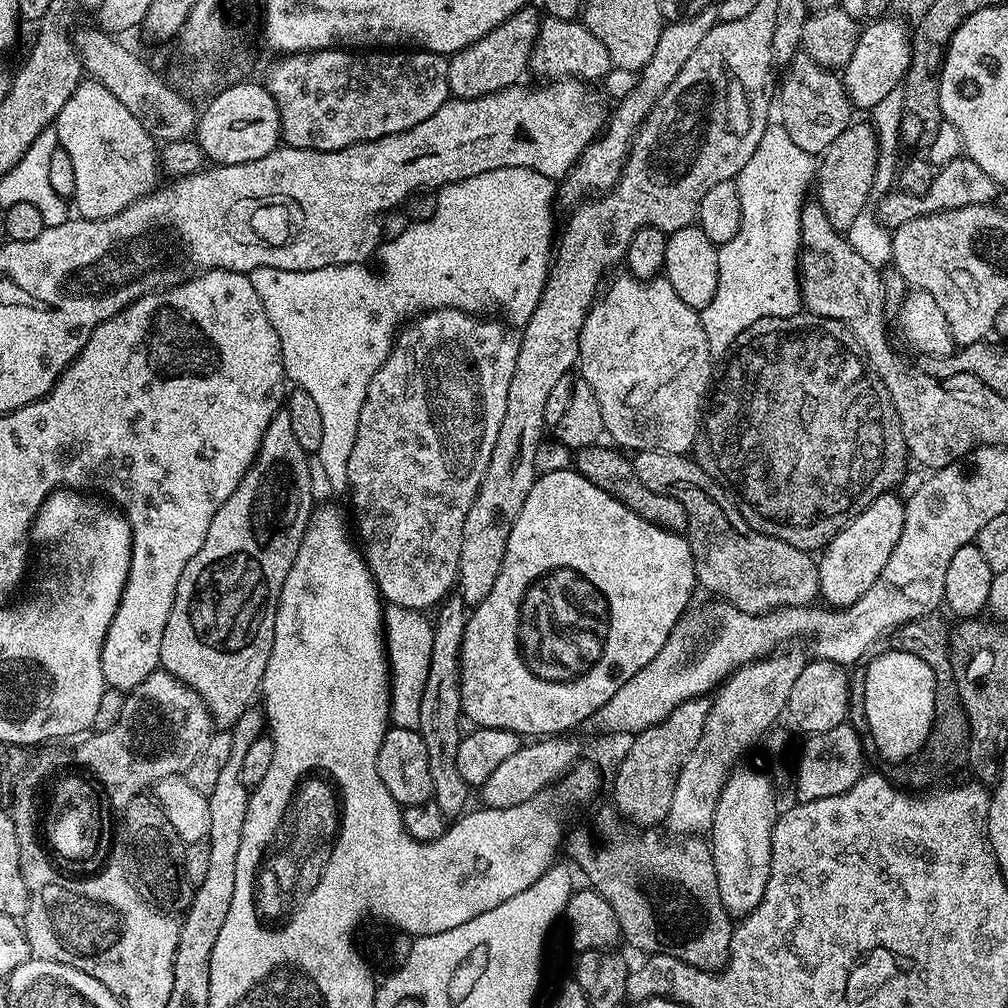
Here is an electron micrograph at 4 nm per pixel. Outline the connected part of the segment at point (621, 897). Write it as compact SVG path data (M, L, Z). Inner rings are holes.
M604 816L594 817L592 828L596 831L596 840L600 844L591 844L590 841L584 840L573 850L572 856L580 863L580 868L584 871L585 878L588 879L585 881L587 881L595 892L602 894L602 898L606 898L606 902L610 902L610 906L614 909L614 918L618 918L618 926L620 927L623 943L625 945L628 943L630 947L644 952L640 954L673 956L679 960L687 960L690 966L694 966L703 972L721 971L724 965L728 963L728 951L730 950L730 942L732 941L734 920L733 917L729 916L726 906L722 906L722 894L718 894L718 878L714 874L714 862L712 861L712 849L709 841L696 834L665 835L663 831L660 833L660 830L641 830L623 818L615 819L607 820Z

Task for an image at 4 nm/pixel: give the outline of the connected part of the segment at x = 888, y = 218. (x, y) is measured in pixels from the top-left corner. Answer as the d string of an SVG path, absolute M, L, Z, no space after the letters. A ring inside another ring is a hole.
M961 158L945 164L937 171L935 178L930 182L930 190L926 190L926 194L915 196L899 190L889 190L885 196L879 197L880 205L875 205L874 211L880 217L881 224L894 230L914 218L925 216L931 212L958 210L962 206L974 206L975 204L992 204L997 196L996 180L990 178L990 174L986 174L986 170L982 170L982 166L978 166L978 162Z

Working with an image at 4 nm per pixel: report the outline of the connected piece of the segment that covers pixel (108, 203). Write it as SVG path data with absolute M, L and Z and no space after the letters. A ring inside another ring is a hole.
M86 78L75 88L69 101L56 116L53 124L57 145L70 155L74 165L75 194L72 202L77 215L85 220L101 220L120 213L134 201L155 191L159 185L159 149L155 137L146 130L138 118L122 102L110 93L106 86Z

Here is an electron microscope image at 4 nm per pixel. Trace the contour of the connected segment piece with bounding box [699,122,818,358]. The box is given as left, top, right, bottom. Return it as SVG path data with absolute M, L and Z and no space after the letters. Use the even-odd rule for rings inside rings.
M769 123L766 134L762 134L762 140L758 142L758 150L754 150L754 154L750 157L750 162L746 162L746 166L742 166L742 170L736 176L735 182L736 189L738 190L738 202L742 206L742 226L738 230L738 234L734 234L734 238L730 238L730 242L726 242L717 247L718 290L714 290L714 298L710 298L710 306L699 309L702 330L706 330L706 342L710 346L710 354L713 358L723 357L727 353L728 347L734 342L734 338L738 338L738 334L742 334L742 330L746 330L746 326L750 326L762 318L786 318L787 316L801 315L802 301L800 298L800 274L798 271L800 267L800 212L809 199L810 189L813 187L817 175L817 157L811 152L800 149L790 139L790 134L786 134L786 130L780 123Z

